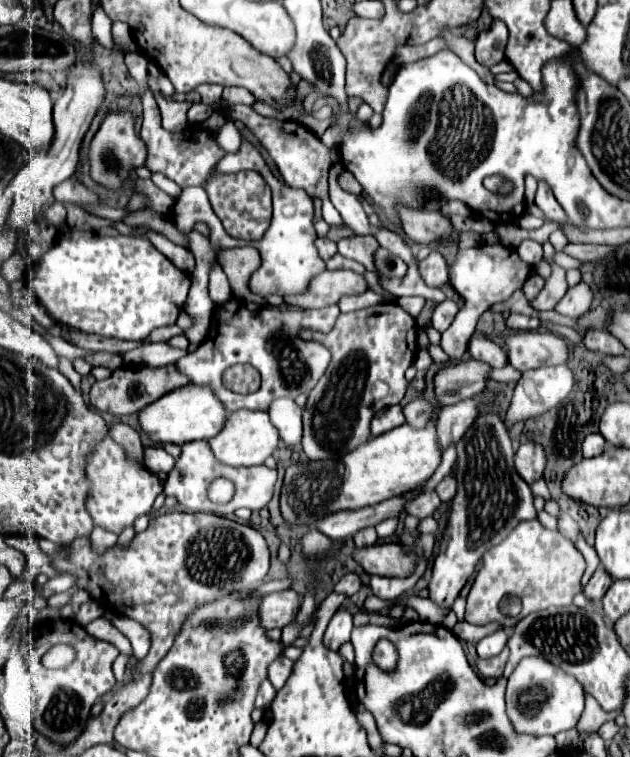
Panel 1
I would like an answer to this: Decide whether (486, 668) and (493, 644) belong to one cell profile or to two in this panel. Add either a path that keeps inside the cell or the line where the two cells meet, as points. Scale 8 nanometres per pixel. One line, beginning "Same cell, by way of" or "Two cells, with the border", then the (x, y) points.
Two cells, with the border (478, 656), (484, 659), (492, 658), (498, 656), (506, 647)

